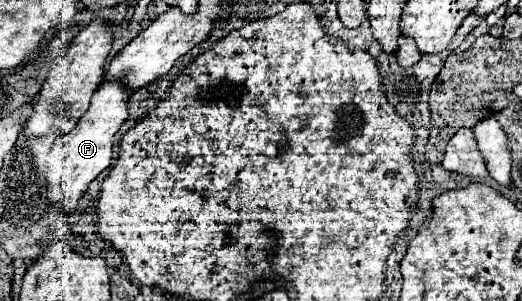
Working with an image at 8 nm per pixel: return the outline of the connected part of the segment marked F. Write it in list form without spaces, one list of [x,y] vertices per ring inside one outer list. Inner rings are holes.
[[[104,81],[92,95],[92,103],[80,117],[78,125],[70,133],[56,139],[46,171],[46,181],[48,199],[56,205],[62,205],[64,213],[72,213],[76,209],[90,181],[94,181],[94,177],[98,177],[98,173],[110,165],[114,133],[128,119],[128,99],[130,93],[126,93],[126,87],[120,81]]]

